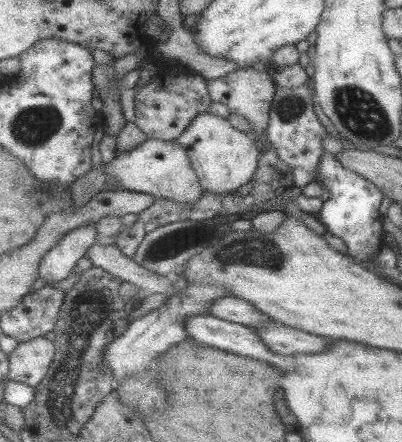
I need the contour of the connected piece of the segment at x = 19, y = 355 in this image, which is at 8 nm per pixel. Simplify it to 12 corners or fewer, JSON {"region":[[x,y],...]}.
{"region":[[40,336],[17,344],[7,381],[39,387],[57,354]]}

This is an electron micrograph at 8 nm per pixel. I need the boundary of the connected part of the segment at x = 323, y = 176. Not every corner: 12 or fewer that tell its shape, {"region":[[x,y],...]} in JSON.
{"region":[[331,153],[316,180],[330,193],[317,220],[372,268],[384,194]]}

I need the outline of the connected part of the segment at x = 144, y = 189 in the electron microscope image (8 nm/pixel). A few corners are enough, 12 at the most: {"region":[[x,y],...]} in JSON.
{"region":[[147,139],[103,163],[125,190],[194,203],[187,151]]}

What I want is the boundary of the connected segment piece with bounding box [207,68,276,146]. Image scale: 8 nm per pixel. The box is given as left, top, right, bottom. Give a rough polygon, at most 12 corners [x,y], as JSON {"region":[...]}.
{"region":[[251,68],[207,81],[212,102],[248,118],[262,143],[276,84]]}

